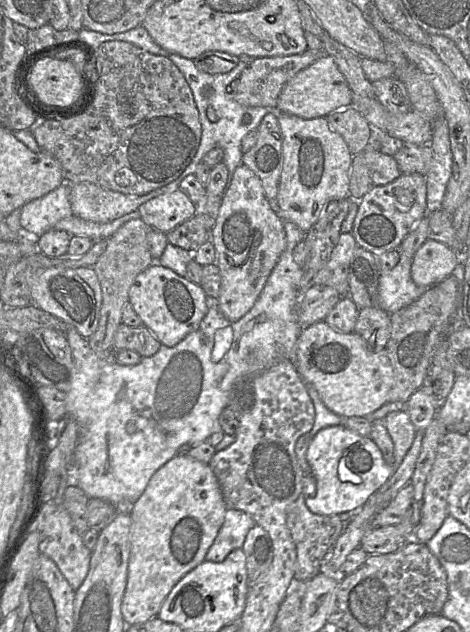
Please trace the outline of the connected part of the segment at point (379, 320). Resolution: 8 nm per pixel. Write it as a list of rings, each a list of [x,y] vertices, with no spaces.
[[[379,307],[361,309],[354,333],[364,338],[372,352],[383,351],[391,334],[391,315]]]

